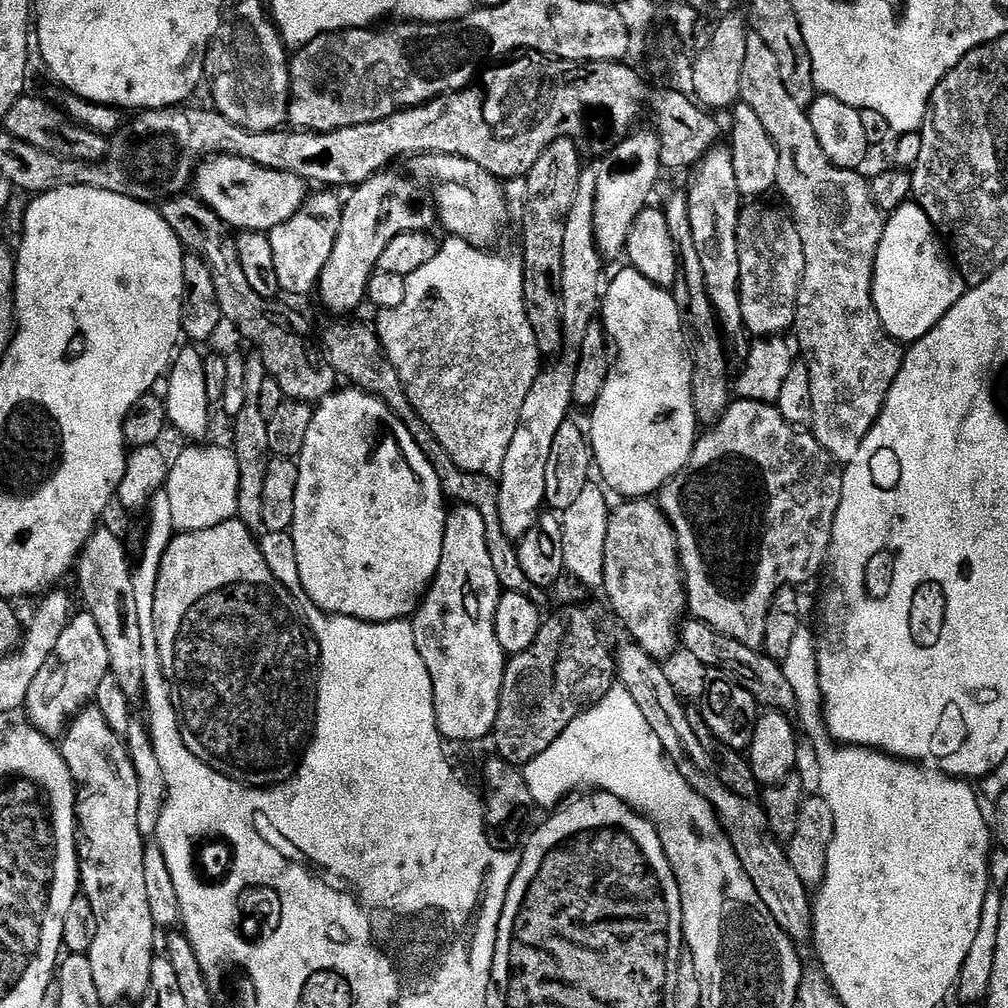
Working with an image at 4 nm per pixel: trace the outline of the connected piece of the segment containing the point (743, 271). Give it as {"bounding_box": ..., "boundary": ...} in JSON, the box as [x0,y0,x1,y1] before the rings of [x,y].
{"bounding_box":[738,202,804,338],"boundary":[[[752,202],[741,207],[738,218],[738,266],[740,267],[740,305],[745,329],[756,338],[780,338],[796,322],[796,303],[804,277],[802,238],[798,238],[796,223],[787,211],[767,208],[764,202]]]}

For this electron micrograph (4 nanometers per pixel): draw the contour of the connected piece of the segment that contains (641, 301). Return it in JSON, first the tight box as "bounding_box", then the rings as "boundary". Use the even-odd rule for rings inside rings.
{"bounding_box":[590,266,698,498],"boundary":[[[624,266],[611,280],[612,277],[602,292],[602,323],[610,337],[614,359],[608,369],[606,386],[602,386],[598,402],[590,409],[592,459],[599,479],[620,498],[652,498],[688,465],[698,439],[692,401],[690,340],[677,297],[669,289],[659,288],[631,266]]]}

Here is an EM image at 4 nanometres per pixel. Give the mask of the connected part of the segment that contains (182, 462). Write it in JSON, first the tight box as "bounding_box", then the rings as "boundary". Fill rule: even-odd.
{"bounding_box":[166,446,239,533],"boundary":[[[188,446],[177,460],[171,461],[168,470],[166,491],[170,498],[170,518],[173,529],[177,533],[210,530],[210,526],[218,526],[222,522],[236,516],[238,506],[239,458],[231,447],[200,448],[204,446]]]}

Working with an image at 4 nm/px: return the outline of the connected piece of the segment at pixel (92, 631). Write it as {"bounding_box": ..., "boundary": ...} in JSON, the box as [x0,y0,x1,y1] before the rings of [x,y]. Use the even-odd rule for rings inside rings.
{"bounding_box":[26,612,110,738],"boundary":[[[91,612],[81,613],[68,621],[52,657],[42,666],[38,678],[34,678],[34,686],[30,686],[26,713],[32,719],[31,727],[49,738],[63,737],[69,731],[74,718],[95,701],[92,699],[99,694],[104,679],[110,676],[110,650],[106,650],[102,630],[98,630],[98,622],[94,622]]]}

